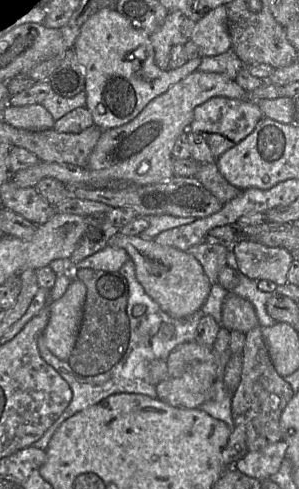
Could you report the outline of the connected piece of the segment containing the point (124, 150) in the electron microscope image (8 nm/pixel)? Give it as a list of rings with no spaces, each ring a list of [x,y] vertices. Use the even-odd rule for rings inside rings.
[[[194,71],[151,100],[130,122],[103,130],[91,152],[87,169],[96,178],[151,185],[170,180],[174,175],[172,150],[179,135],[188,130],[194,109],[212,97],[247,99],[248,93],[226,75]]]

